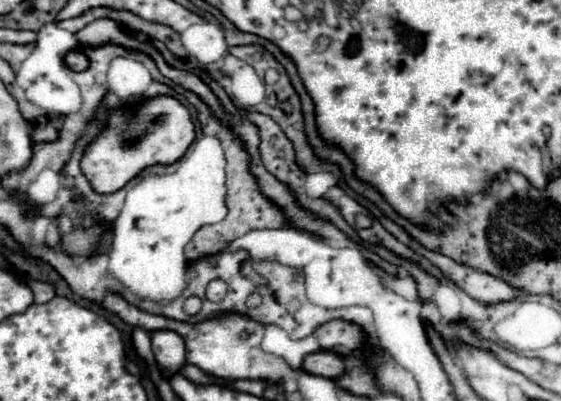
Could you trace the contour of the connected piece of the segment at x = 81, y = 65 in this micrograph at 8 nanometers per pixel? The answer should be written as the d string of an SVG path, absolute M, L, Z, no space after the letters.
M71 51L65 55L65 65L73 71L85 71L89 67L89 59L79 51Z

